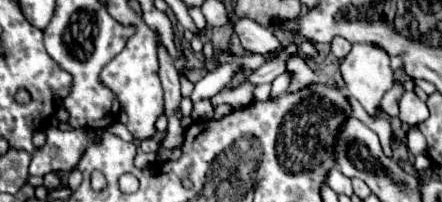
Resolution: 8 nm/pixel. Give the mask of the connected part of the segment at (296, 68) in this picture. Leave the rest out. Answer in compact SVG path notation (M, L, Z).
M292 55L286 59L286 73L290 73L290 87L288 93L296 93L300 89L306 89L308 85L322 83L322 79L310 69L310 65L304 61L304 57Z

